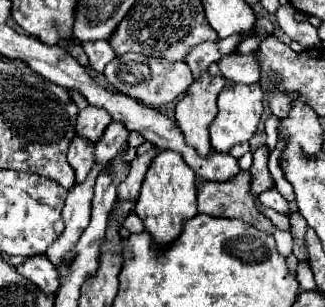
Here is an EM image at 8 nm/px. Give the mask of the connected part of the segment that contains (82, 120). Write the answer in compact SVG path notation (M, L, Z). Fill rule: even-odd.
M87 107L87 109L79 111L75 133L79 137L95 143L95 141L99 141L99 137L103 135L103 131L109 123L111 123L111 119L109 119L109 115L105 115L105 111L101 111L99 107Z

